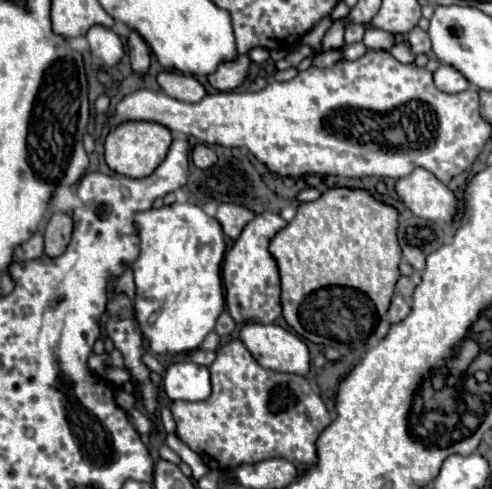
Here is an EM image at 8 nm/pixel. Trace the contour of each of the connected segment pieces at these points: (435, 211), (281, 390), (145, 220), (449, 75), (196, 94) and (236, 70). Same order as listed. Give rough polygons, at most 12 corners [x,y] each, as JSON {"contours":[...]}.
{"contours":[[[424,168],[396,192],[412,214],[450,224],[456,194]],[[218,348],[204,402],[172,402],[210,470],[314,466],[332,422],[304,376]],[[134,214],[134,310],[150,352],[196,350],[224,310],[220,224]],[[452,66],[434,72],[434,84],[446,94],[458,94],[470,86]],[[160,72],[164,94],[182,102],[200,102],[204,86],[194,76]],[[248,54],[224,62],[208,76],[210,86],[230,92],[246,78]]]}

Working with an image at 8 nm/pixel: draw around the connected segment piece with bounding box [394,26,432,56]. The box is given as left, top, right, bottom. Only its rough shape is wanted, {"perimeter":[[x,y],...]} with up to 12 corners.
{"perimeter":[[422,28],[394,34],[396,44],[408,44],[412,54],[432,50],[430,36]]}

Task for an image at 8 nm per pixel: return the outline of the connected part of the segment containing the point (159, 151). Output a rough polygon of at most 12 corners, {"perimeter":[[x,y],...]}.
{"perimeter":[[128,120],[106,136],[106,164],[150,176],[172,134],[158,122]]}

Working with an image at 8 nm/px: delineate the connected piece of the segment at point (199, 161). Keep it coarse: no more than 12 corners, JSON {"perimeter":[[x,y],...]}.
{"perimeter":[[206,144],[192,148],[192,162],[198,168],[210,168],[216,154]]}

